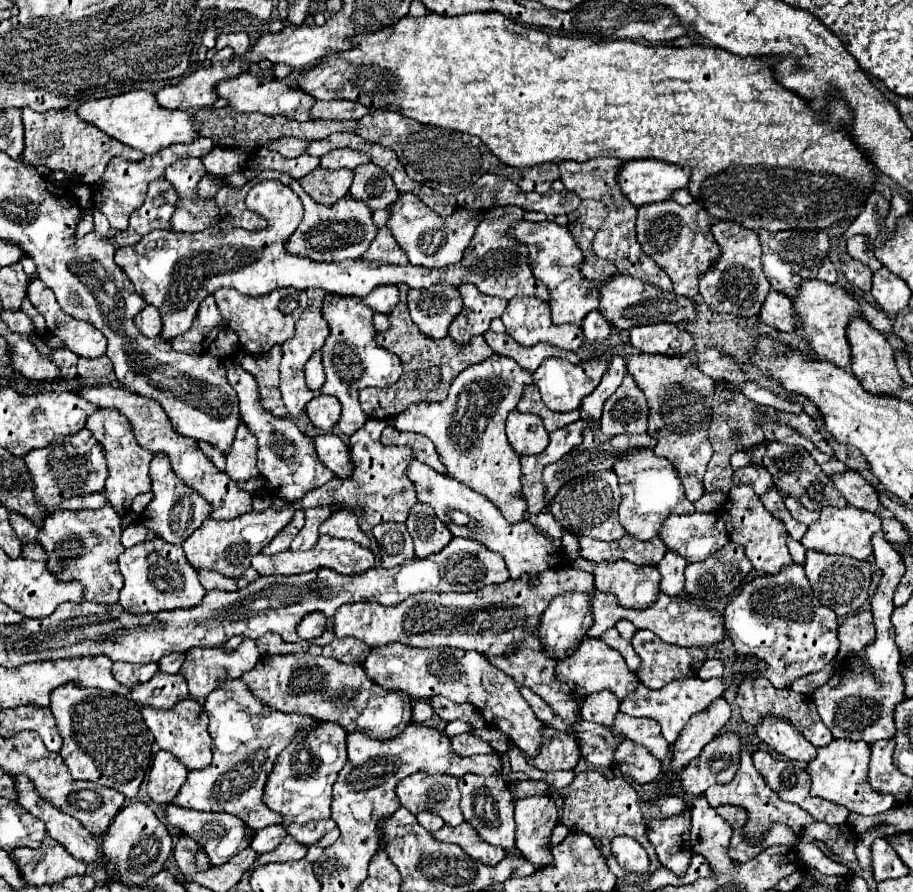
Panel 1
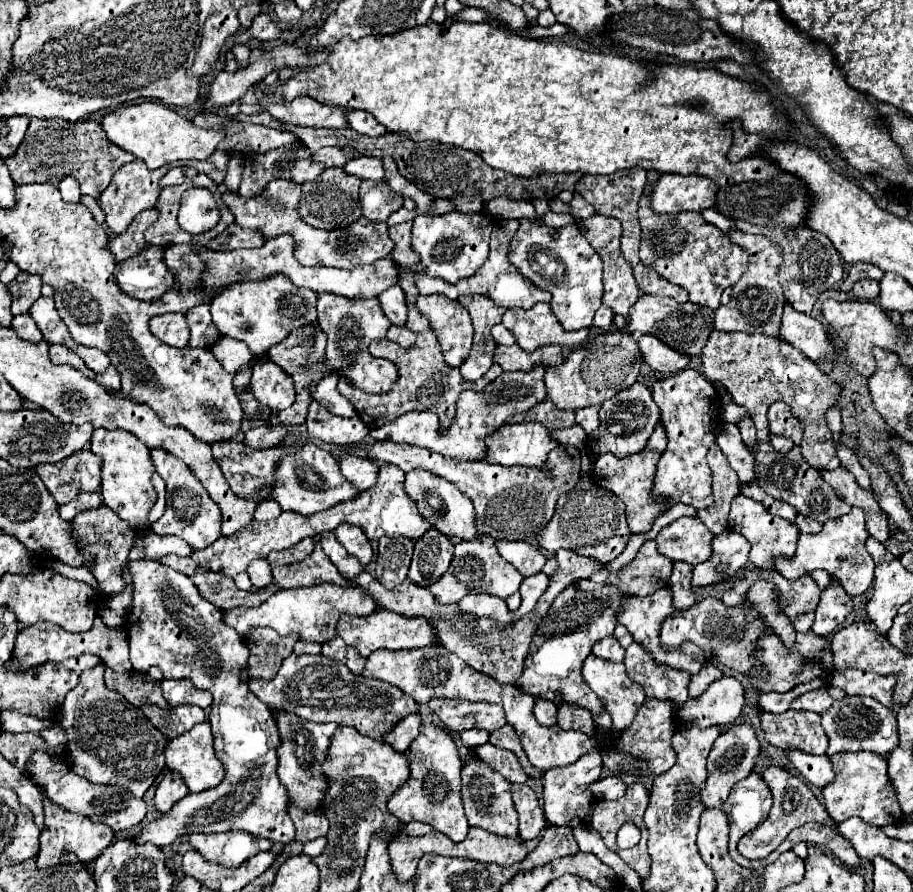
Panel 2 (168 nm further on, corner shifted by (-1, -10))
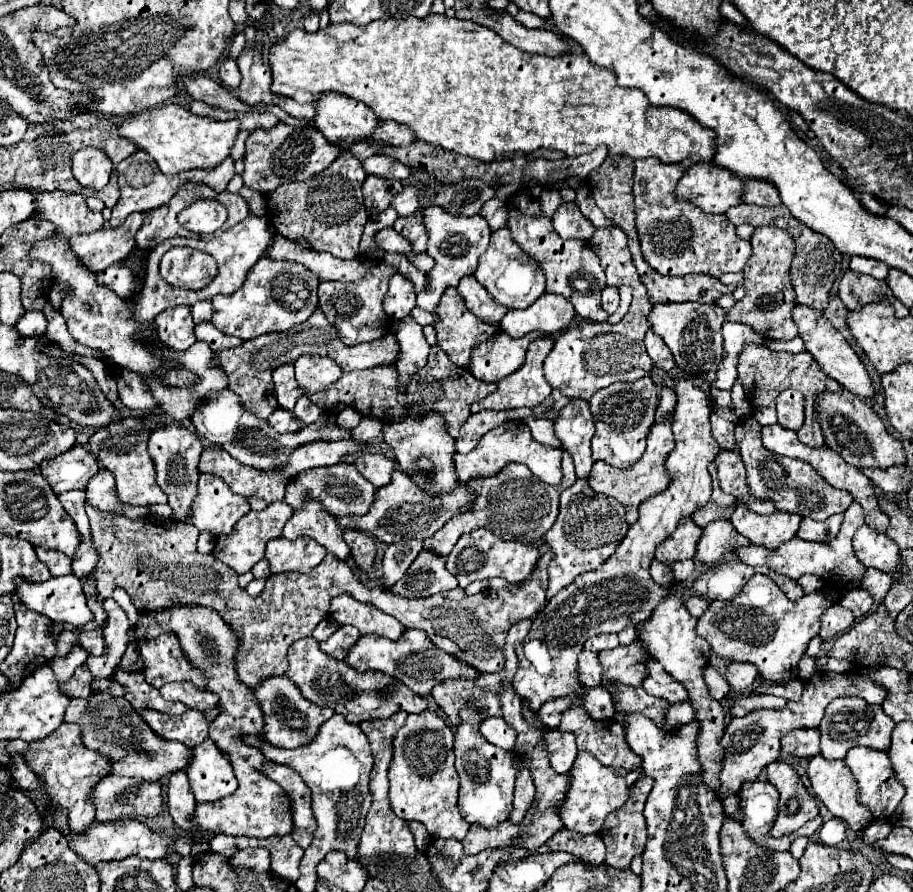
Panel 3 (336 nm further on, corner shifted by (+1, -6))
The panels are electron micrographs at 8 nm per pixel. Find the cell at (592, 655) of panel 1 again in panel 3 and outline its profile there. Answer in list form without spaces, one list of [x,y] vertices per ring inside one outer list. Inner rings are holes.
[[[640,639],[632,641],[630,645],[618,645],[610,651],[600,651],[600,661],[604,669],[604,687],[610,683],[624,683],[624,685],[642,685],[648,677],[646,663],[650,653],[646,651]]]

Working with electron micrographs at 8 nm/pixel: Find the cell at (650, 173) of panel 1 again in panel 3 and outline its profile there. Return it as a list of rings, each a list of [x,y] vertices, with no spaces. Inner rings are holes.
[[[696,163],[680,179],[676,193],[704,209],[704,213],[722,215],[742,203],[744,183],[728,169],[712,163]]]

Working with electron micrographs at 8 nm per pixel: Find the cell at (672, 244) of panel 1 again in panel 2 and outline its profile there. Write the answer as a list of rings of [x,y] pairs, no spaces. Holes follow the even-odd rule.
[[[646,193],[640,199],[638,219],[642,225],[640,259],[658,275],[688,291],[692,303],[716,309],[726,287],[734,285],[748,265],[748,253],[738,245],[732,245],[726,235],[712,223],[706,223],[700,213],[676,213],[658,215],[648,207]]]

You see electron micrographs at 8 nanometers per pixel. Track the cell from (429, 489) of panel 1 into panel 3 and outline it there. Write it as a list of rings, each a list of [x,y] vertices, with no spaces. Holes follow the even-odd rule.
[[[426,407],[410,409],[410,413],[404,419],[386,421],[382,431],[386,443],[394,449],[396,461],[402,467],[402,471],[408,473],[418,485],[422,485],[422,489],[426,489],[428,493],[444,495],[450,493],[450,489],[458,487],[458,477],[452,463],[452,455],[456,453],[456,441],[448,435],[446,421],[440,413]]]

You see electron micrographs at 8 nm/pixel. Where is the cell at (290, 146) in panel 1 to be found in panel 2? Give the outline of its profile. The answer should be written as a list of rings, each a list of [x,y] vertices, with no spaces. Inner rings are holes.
[[[322,147],[320,151],[312,153],[310,159],[316,161],[316,163],[322,163],[326,167],[342,167],[352,157],[344,157],[344,153],[338,147]]]

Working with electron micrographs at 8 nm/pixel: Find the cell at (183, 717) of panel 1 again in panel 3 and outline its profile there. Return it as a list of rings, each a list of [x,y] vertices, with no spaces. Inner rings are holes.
[[[210,739],[192,751],[192,761],[186,767],[186,773],[198,803],[220,801],[238,789],[228,757],[220,753]]]

